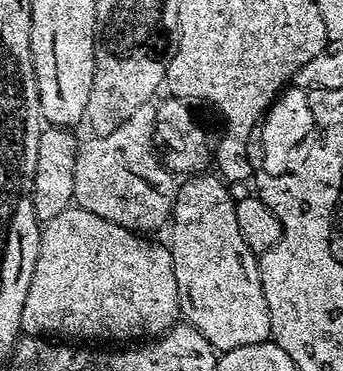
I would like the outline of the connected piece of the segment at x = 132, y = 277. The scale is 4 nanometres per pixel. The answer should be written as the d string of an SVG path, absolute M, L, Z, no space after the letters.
M77 206L68 207L60 214L56 214L56 218L45 221L41 233L40 250L36 254L36 270L32 270L32 282L28 286L28 298L24 298L24 310L20 314L22 332L25 335L41 336L43 338L99 336L102 340L134 342L139 338L157 338L174 327L180 316L178 287L176 286L176 270L172 266L172 254L165 243L157 244L154 238L143 238L139 233L129 232L124 226L116 226L116 222L108 222L108 218L100 218L100 214L92 214L88 210Z

